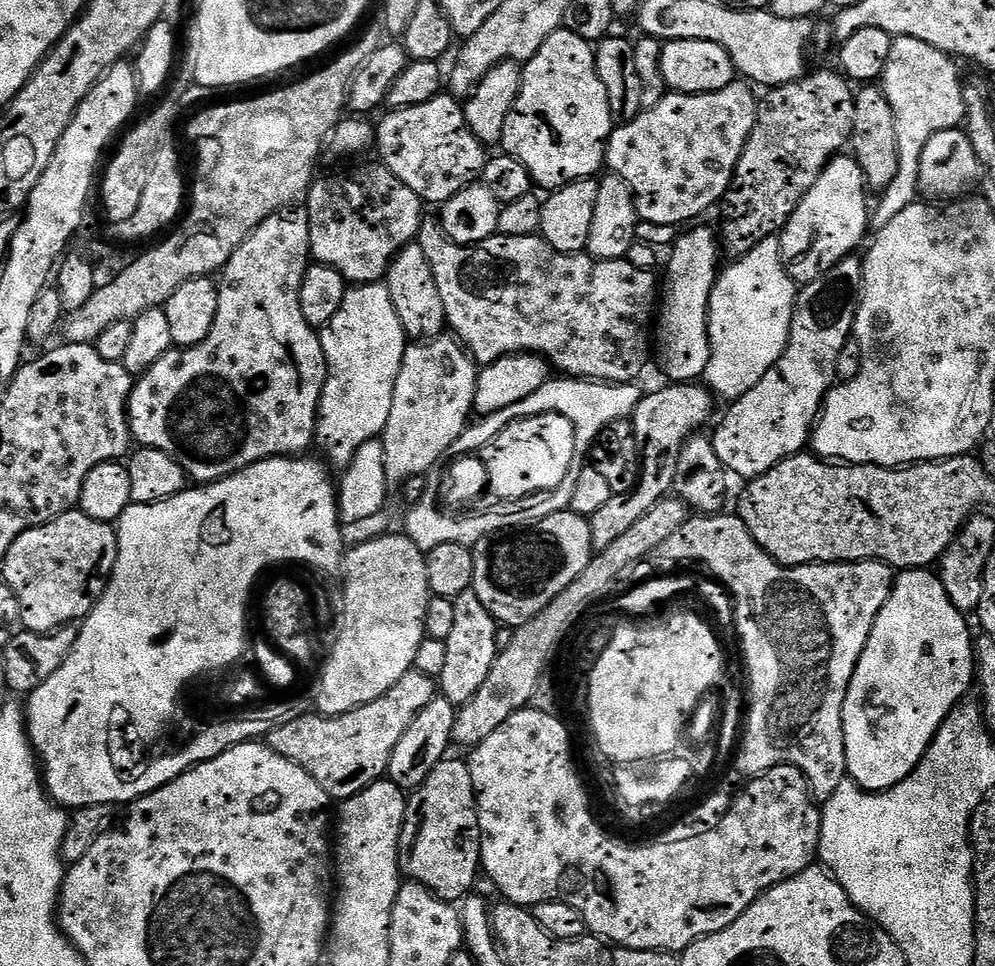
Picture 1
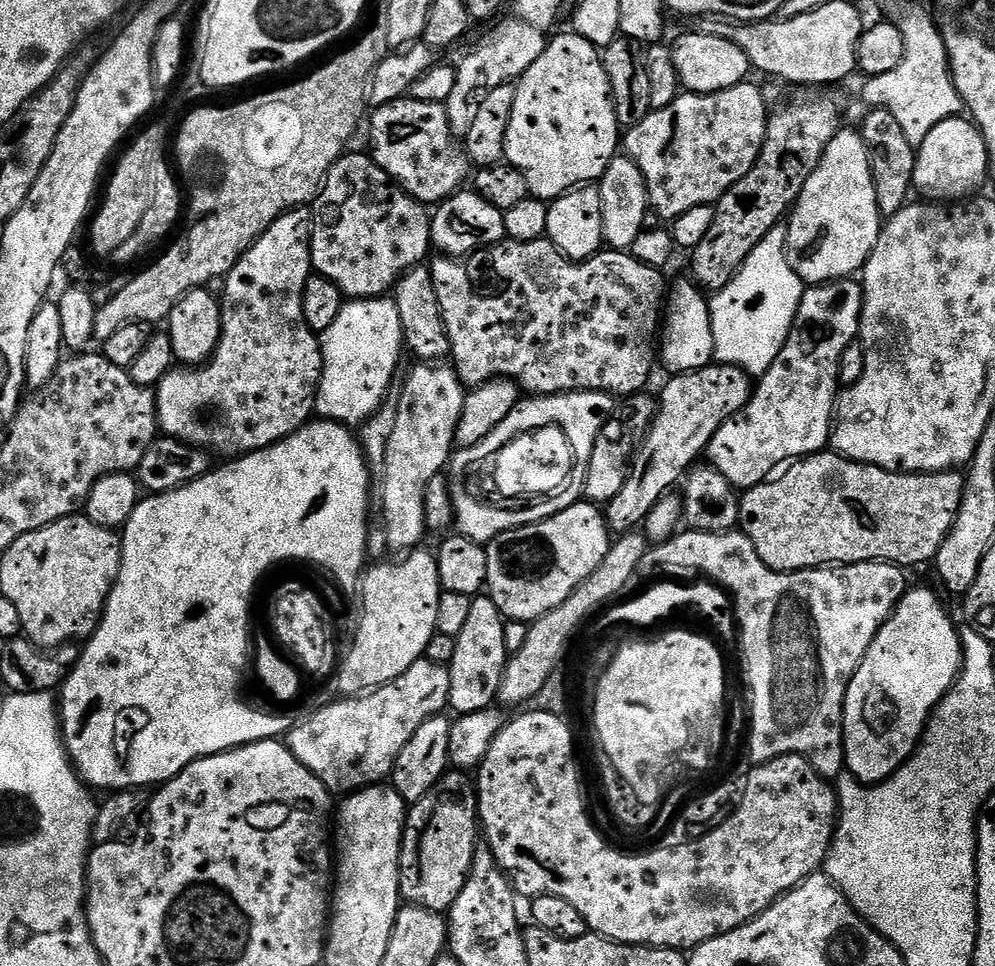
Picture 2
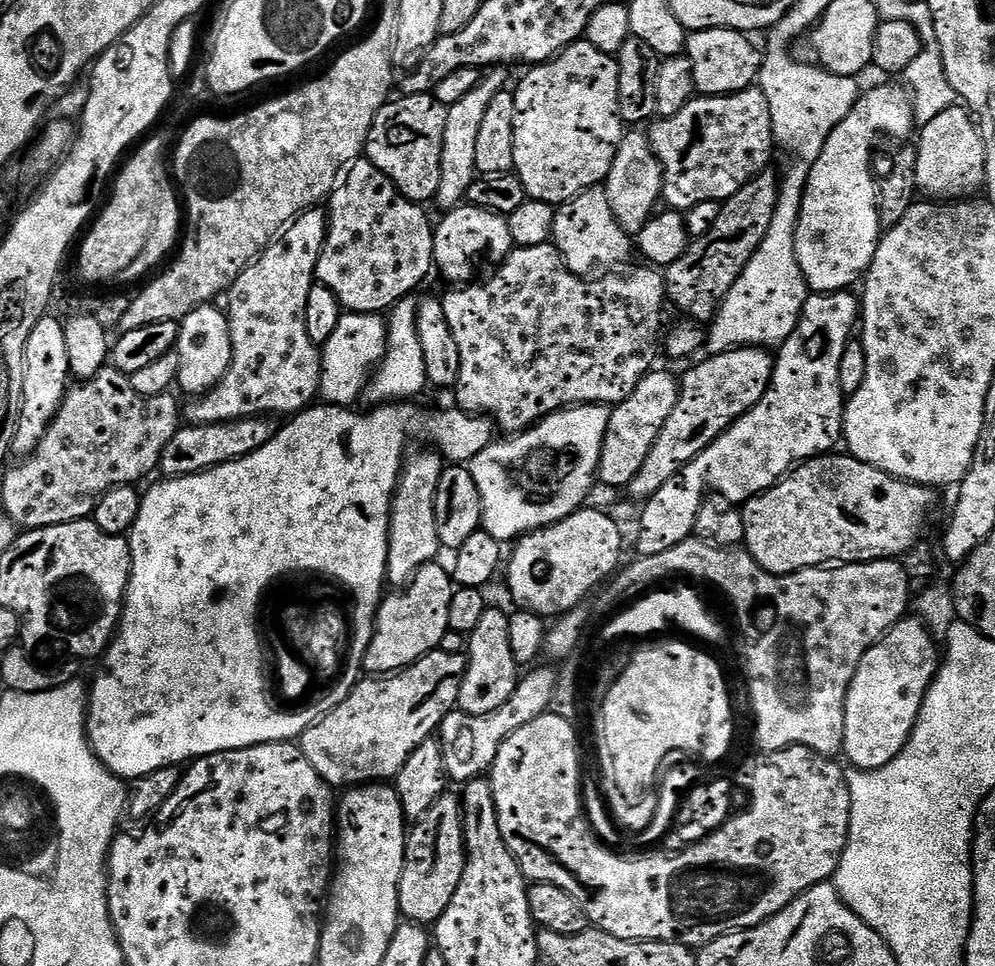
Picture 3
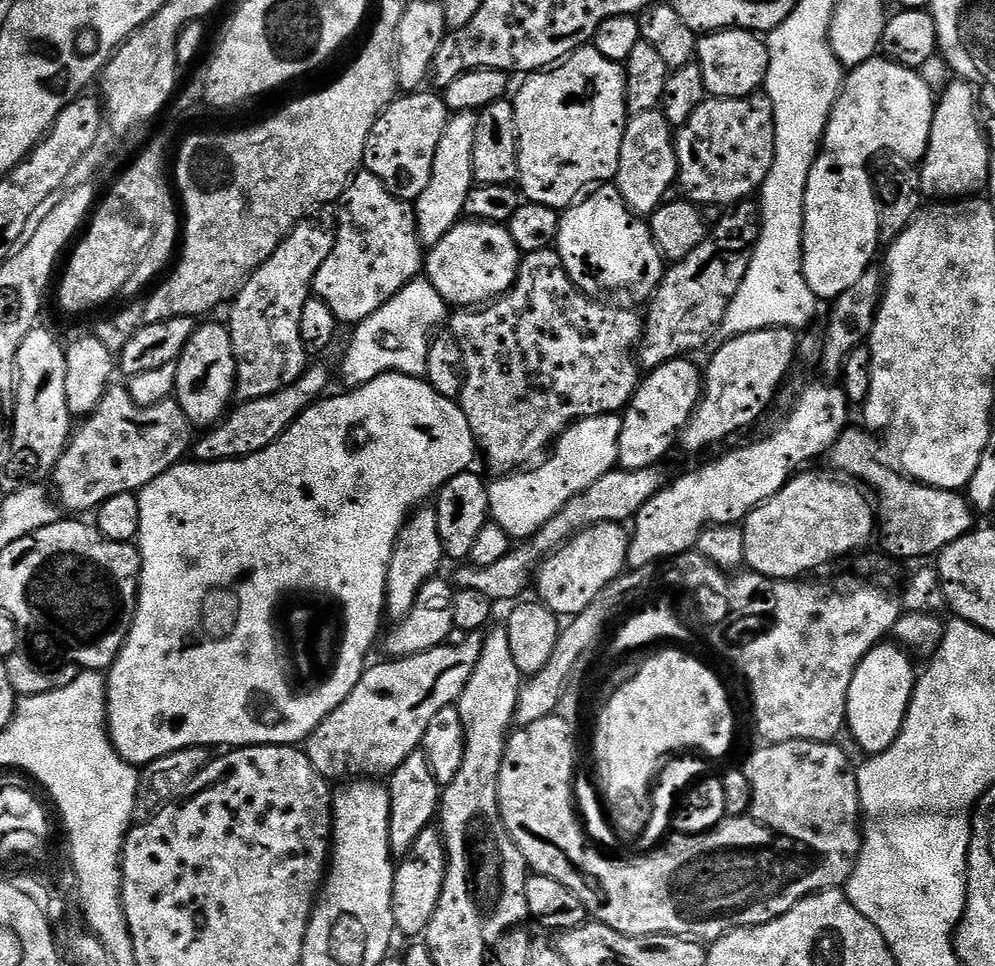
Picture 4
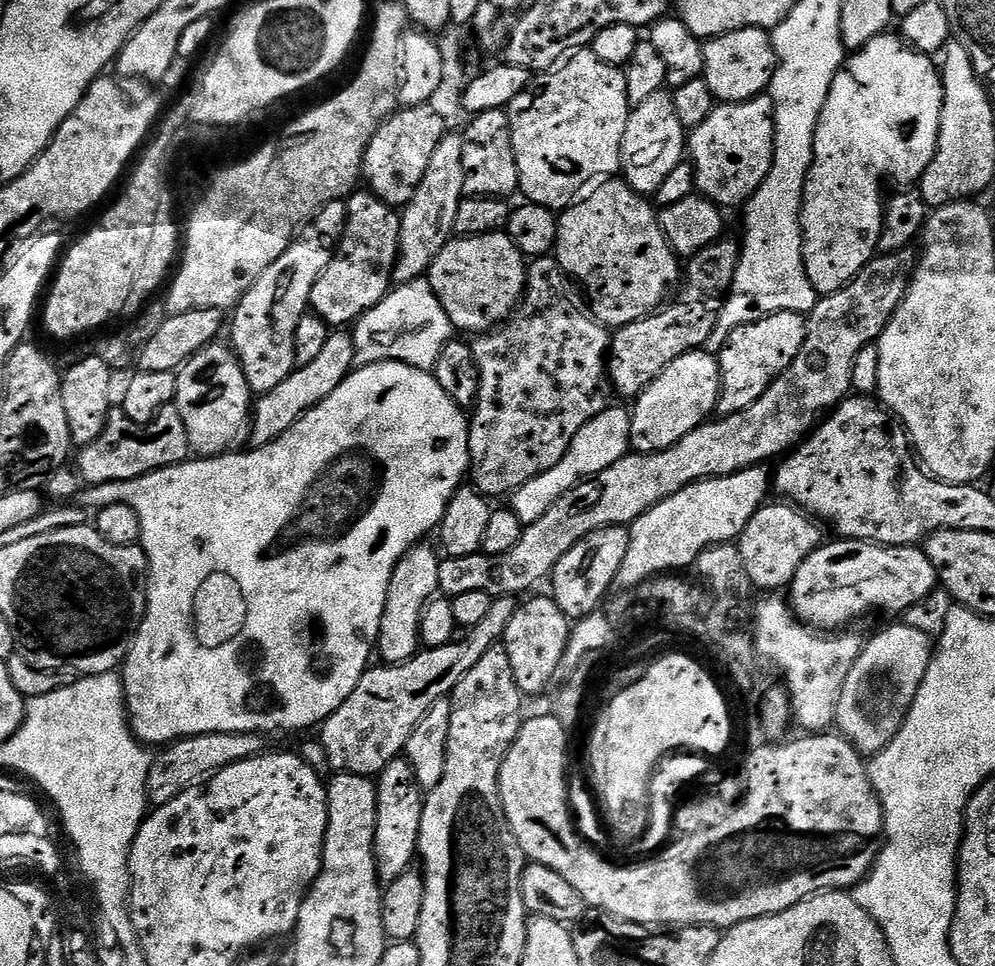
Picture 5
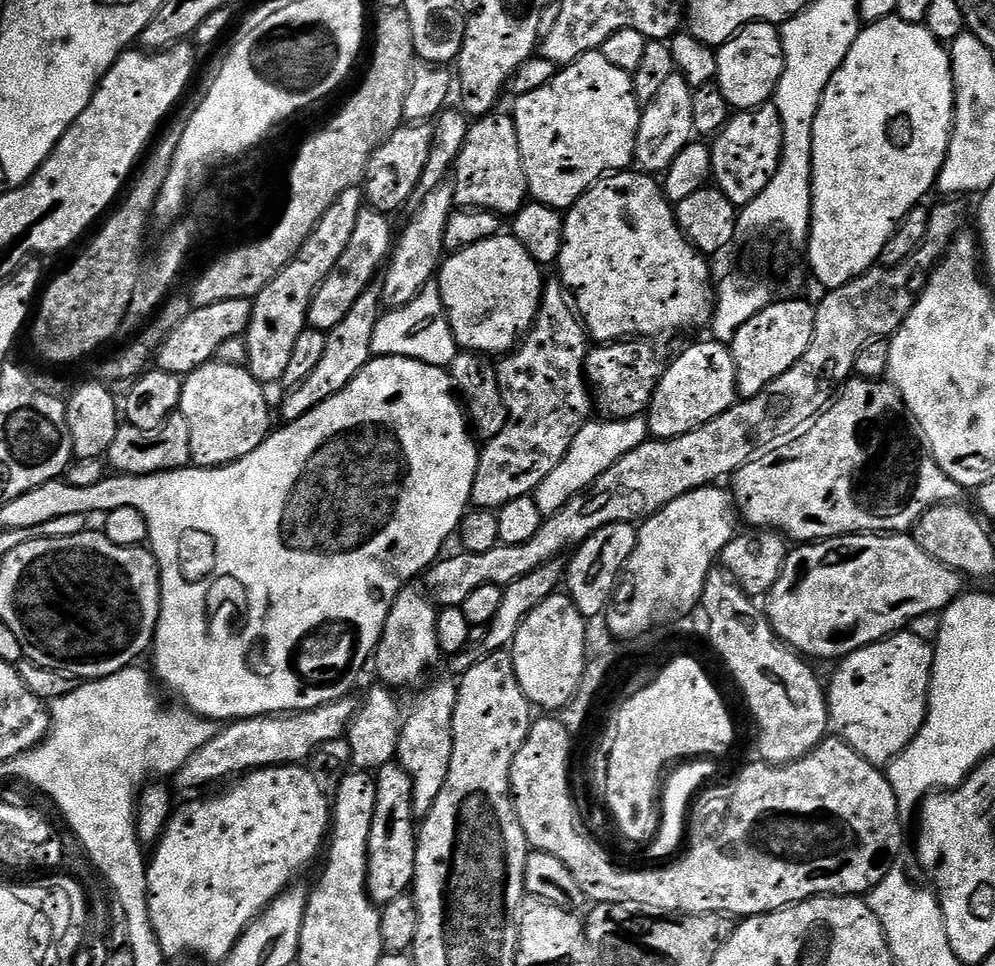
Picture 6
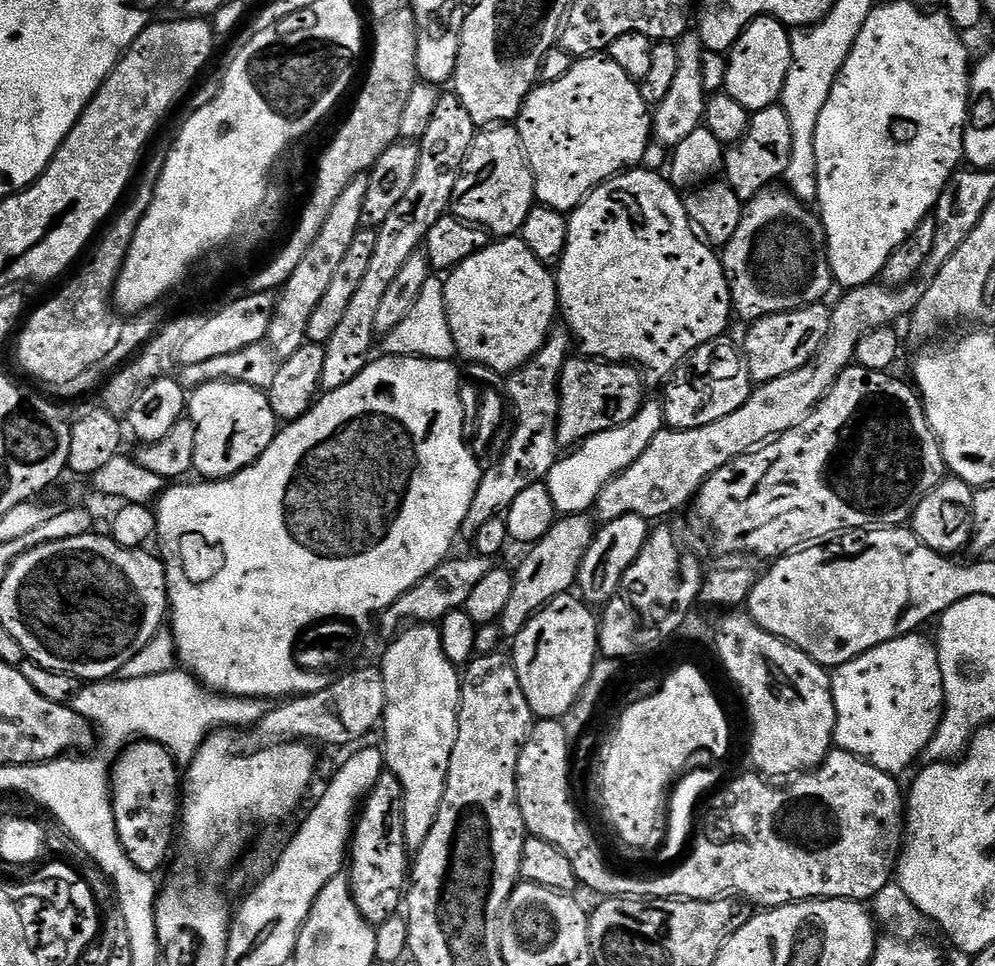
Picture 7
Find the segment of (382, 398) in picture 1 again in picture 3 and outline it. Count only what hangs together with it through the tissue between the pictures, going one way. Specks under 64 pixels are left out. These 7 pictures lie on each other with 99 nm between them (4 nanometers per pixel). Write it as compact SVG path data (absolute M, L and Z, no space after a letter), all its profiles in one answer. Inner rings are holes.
M344 312L334 334L320 354L319 399L326 404L352 406L359 401L384 356L388 325L383 315L374 312Z

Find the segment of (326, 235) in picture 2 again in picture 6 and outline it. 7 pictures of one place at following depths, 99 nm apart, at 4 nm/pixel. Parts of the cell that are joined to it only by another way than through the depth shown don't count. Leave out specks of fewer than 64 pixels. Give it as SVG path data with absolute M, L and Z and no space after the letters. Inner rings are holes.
M371 206L361 210L350 243L346 245L342 258L338 258L338 266L330 270L326 282L318 286L310 302L307 327L328 333L331 328L338 326L338 322L346 318L350 306L354 306L354 302L358 302L358 298L362 298L365 290L381 275L394 251L394 232L392 236L392 224L388 220L391 219L385 213L378 212Z

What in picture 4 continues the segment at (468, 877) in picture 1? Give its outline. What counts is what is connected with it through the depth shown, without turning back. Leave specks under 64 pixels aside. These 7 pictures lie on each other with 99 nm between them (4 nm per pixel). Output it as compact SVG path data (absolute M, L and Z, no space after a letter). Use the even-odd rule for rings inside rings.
M429 826L426 830L422 830L410 854L406 854L396 864L392 905L396 931L401 937L404 935L412 936L408 938L420 938L427 933L430 918L434 918L434 910L438 910L438 898L442 898L447 865L448 855L444 849L444 837L436 826Z

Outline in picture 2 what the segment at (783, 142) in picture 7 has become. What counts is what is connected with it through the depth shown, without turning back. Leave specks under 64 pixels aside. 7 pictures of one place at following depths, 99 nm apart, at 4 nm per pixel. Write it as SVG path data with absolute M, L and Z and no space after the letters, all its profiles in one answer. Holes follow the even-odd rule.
M753 82L735 84L721 92L702 94L688 92L677 96L670 106L648 113L638 126L627 129L622 136L622 148L629 160L638 166L648 191L648 207L667 222L673 222L692 207L715 205L754 166L764 145L770 107L760 88Z

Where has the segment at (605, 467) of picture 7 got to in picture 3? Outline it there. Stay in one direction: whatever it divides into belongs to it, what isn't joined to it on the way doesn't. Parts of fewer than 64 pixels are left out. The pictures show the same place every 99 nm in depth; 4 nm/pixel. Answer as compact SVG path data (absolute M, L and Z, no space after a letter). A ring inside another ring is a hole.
M577 404L571 408L564 408L561 412L552 412L544 420L539 420L533 428L524 432L509 435L507 438L497 439L489 444L486 450L482 450L470 461L470 471L474 482L478 486L478 494L482 498L484 507L483 523L486 531L496 540L501 542L515 542L527 532L537 532L548 524L557 524L564 520L572 512L580 511L588 491L592 488L592 480L597 479L600 466L600 451L606 434L606 426L610 422L610 411L602 404ZM549 447L558 457L554 464L556 477L552 480L552 488L548 488L548 475L550 468L535 463L525 474L513 475L508 467L516 466L526 461L530 456L535 457L542 448Z

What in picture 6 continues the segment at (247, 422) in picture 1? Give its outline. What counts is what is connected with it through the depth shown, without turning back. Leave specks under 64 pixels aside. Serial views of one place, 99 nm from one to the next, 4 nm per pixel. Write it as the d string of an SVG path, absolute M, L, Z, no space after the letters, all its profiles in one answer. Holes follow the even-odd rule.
M360 188L346 190L322 214L318 226L306 238L306 242L298 250L298 254L286 267L261 290L252 300L252 317L246 333L248 357L246 367L252 377L265 386L279 385L286 374L286 366L298 342L298 334L302 334L308 322L308 307L322 282L338 266L338 258L350 243L354 226L358 223L358 214L366 207L366 197Z

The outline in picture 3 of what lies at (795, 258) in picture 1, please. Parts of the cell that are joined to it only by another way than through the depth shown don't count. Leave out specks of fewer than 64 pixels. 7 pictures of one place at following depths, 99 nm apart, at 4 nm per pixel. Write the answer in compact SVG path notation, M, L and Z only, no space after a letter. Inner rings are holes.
M880 84L877 88L870 89L865 96L863 93L850 114L846 114L846 118L838 122L830 138L826 138L826 146L822 154L818 154L818 162L812 164L796 227L796 257L804 281L813 293L851 289L851 284L856 279L857 283L867 273L880 244L882 229L876 209L878 184L875 179L872 181L872 143L876 136L893 136L896 140L904 140L911 134L912 126L914 127L912 97L907 87L897 84Z

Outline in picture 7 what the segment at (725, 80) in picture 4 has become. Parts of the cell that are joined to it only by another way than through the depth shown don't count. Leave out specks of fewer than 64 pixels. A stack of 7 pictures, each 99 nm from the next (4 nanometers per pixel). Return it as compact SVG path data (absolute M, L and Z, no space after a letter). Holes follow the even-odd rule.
M757 15L757 20L752 20L743 25L740 36L732 43L727 53L728 69L724 88L734 102L742 102L749 113L769 108L777 103L786 86L786 74L792 65L792 37L789 29L781 20L773 16Z

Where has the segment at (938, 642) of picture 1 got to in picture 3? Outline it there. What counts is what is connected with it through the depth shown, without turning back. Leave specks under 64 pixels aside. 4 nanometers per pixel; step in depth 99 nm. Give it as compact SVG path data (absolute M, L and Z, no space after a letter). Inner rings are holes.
M915 618L899 620L874 647L866 650L854 682L846 698L846 722L844 723L843 755L848 755L848 764L853 768L881 768L886 766L906 746L910 734L916 725L920 707L926 690L936 677L936 669L942 659L938 644L922 621Z

